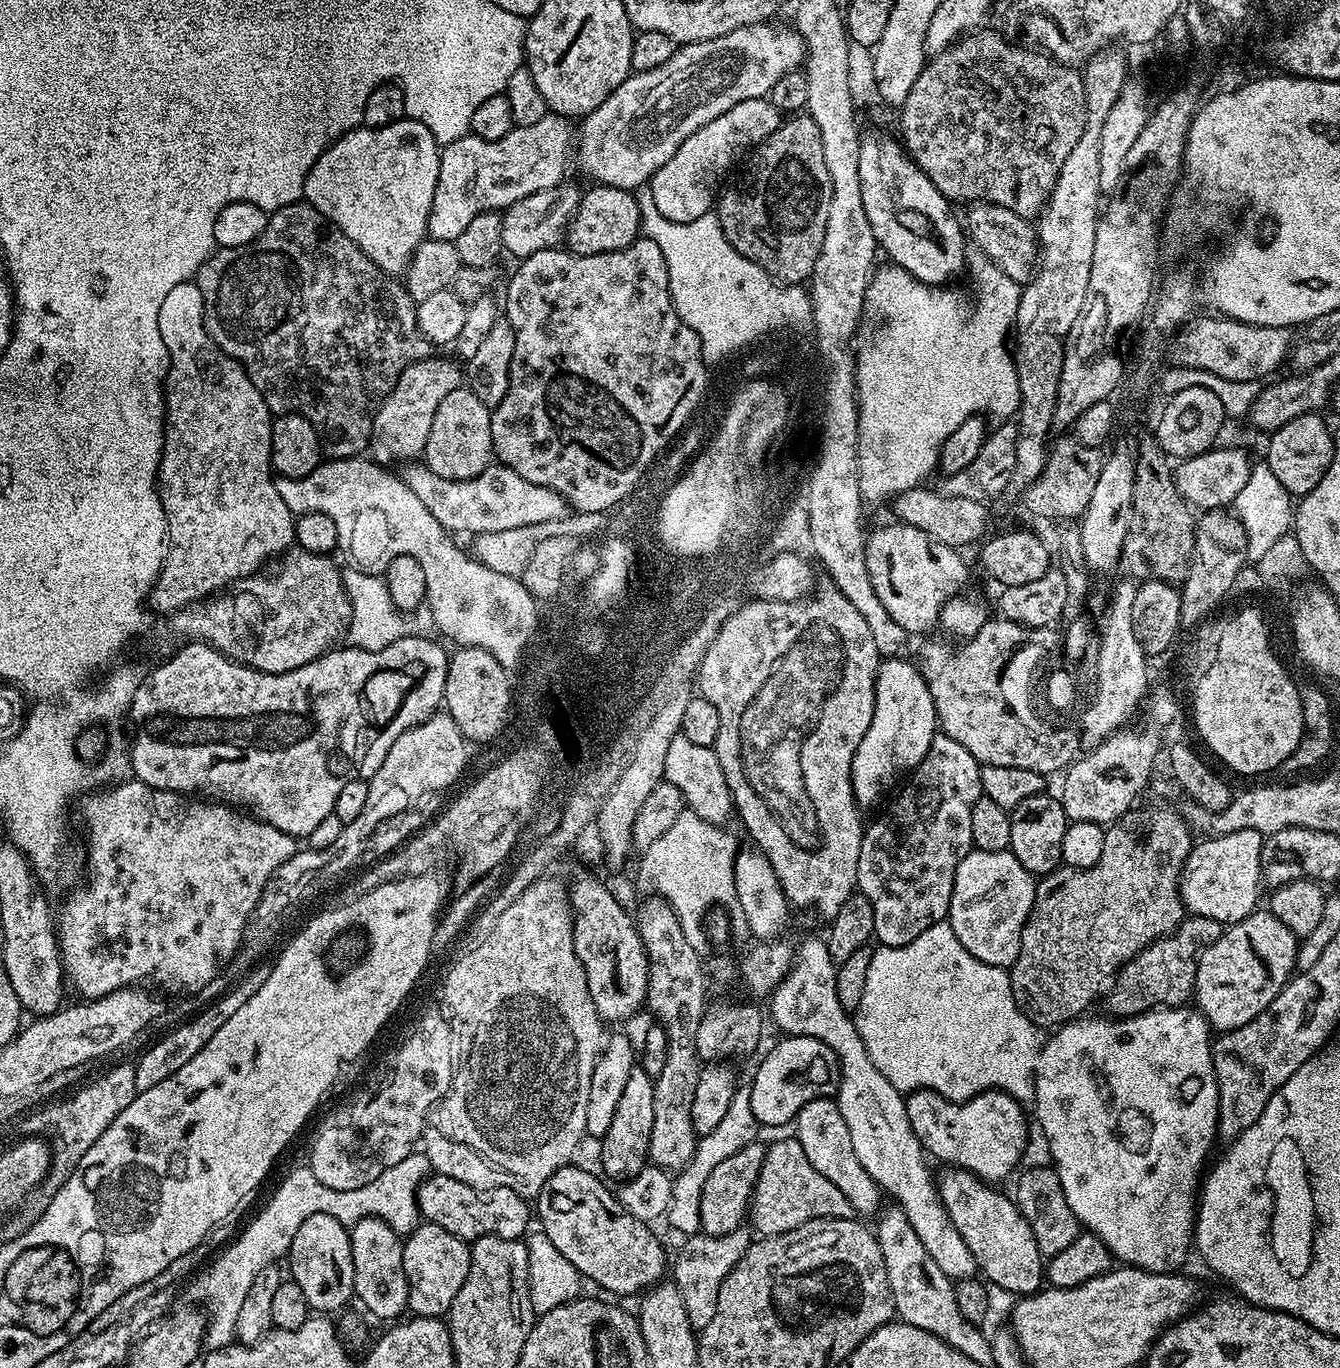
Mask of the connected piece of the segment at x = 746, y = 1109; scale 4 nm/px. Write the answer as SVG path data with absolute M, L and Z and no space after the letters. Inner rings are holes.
M743 1081L736 1089L735 1096L731 1100L726 1118L722 1118L718 1126L708 1135L699 1137L695 1150L695 1156L673 1181L671 1204L666 1213L666 1221L682 1236L697 1235L701 1231L700 1220L700 1196L704 1182L708 1179L710 1171L719 1163L742 1150L744 1146L757 1139L760 1125L754 1118L754 1112L750 1107L751 1081Z

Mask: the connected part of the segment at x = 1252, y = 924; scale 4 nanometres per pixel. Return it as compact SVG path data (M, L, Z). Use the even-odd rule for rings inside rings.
M1257 910L1250 913L1245 920L1237 924L1227 925L1221 931L1218 942L1214 942L1201 956L1196 971L1196 986L1194 989L1194 1004L1201 1016L1208 1021L1209 1029L1217 1033L1229 1032L1235 1028L1246 1026L1287 985L1294 975L1296 968L1296 953L1298 951L1298 937L1293 934L1274 914L1267 910Z

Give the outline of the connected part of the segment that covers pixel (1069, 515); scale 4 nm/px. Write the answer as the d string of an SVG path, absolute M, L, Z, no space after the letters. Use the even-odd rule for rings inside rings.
M1060 434L1051 441L1048 461L1038 474L1038 478L1024 491L1022 504L1028 507L1032 516L1041 516L1044 520L1073 520L1083 517L1086 506L1090 506L1090 497L1098 483L1098 474L1102 474L1105 457L1101 449L1082 446L1075 435ZM1101 455L1101 456L1100 456Z

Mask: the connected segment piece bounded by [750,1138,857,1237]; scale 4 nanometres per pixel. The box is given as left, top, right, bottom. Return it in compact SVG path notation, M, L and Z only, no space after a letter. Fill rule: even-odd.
M794 1138L776 1140L767 1145L765 1161L762 1162L761 1173L752 1188L750 1205L751 1227L761 1237L777 1236L783 1232L794 1230L811 1220L834 1218L835 1220L851 1220L857 1215L850 1198L826 1178L814 1166L810 1166L810 1158L806 1158L806 1150Z

